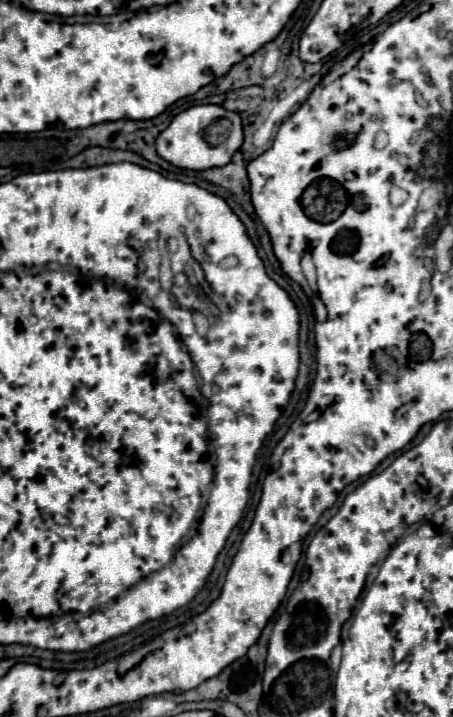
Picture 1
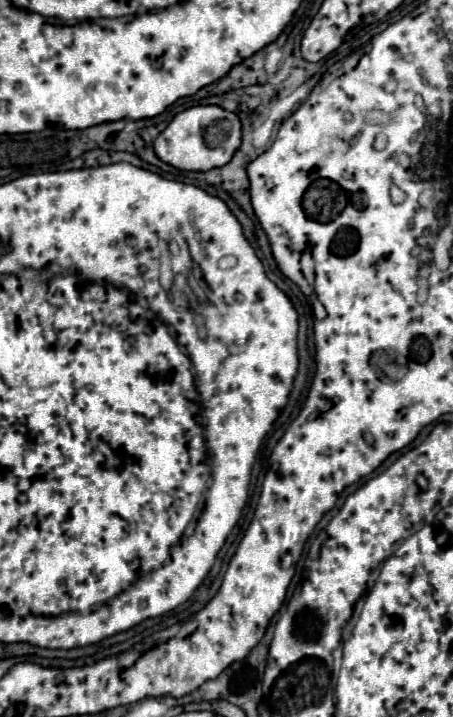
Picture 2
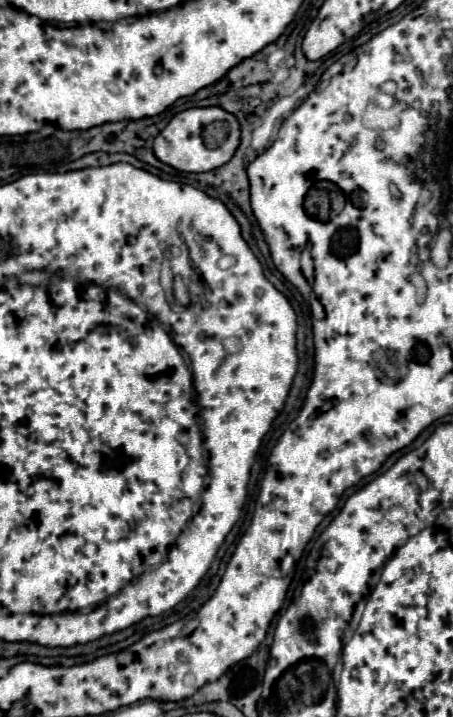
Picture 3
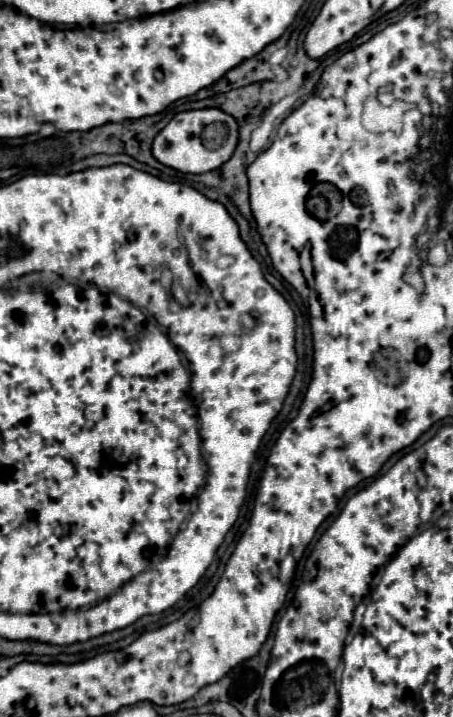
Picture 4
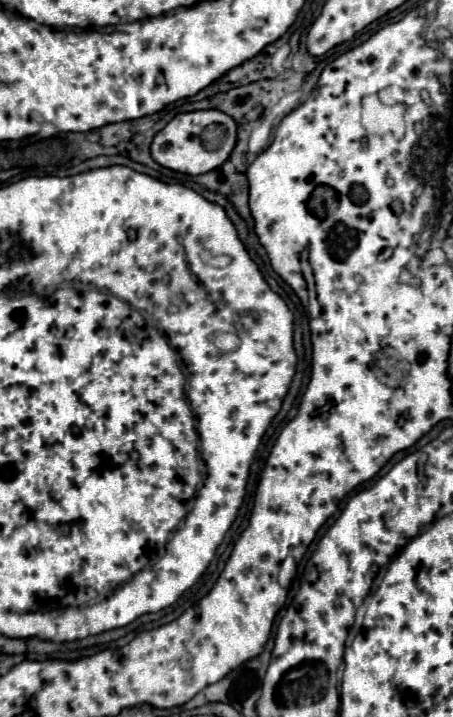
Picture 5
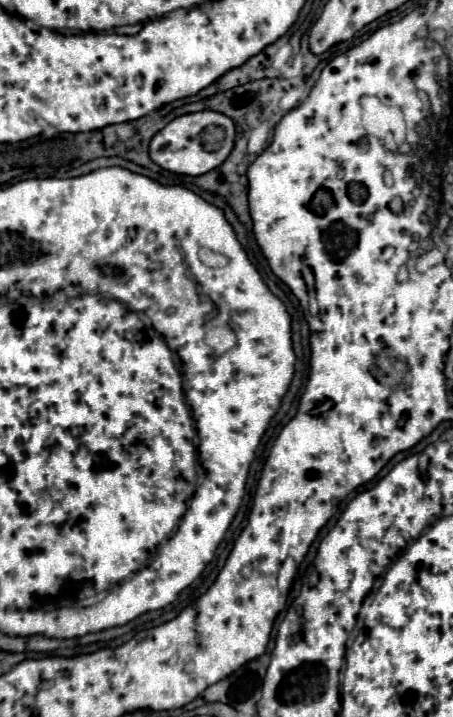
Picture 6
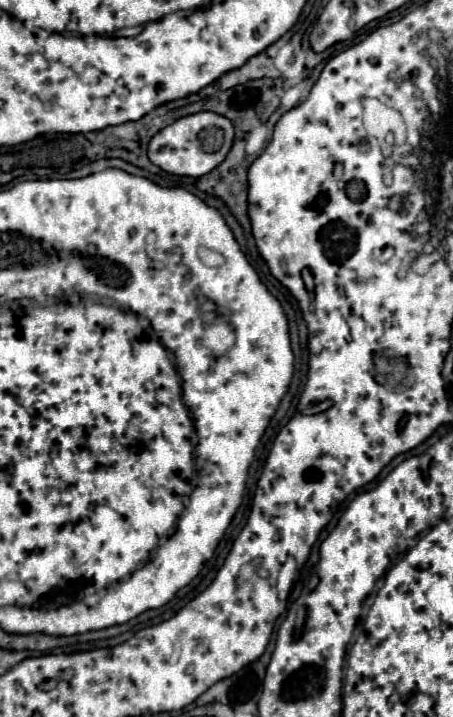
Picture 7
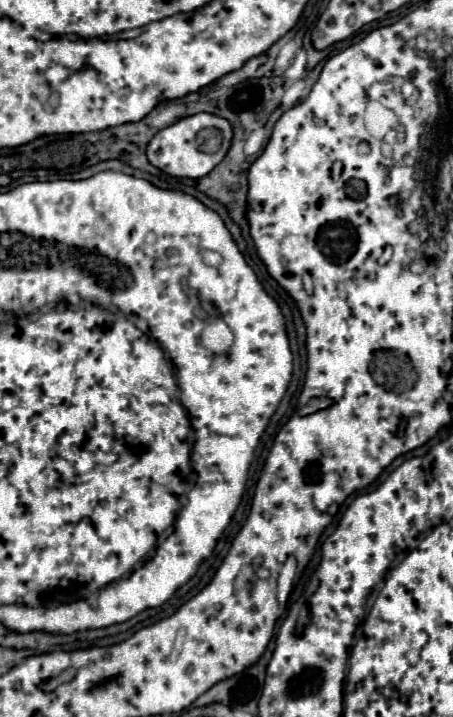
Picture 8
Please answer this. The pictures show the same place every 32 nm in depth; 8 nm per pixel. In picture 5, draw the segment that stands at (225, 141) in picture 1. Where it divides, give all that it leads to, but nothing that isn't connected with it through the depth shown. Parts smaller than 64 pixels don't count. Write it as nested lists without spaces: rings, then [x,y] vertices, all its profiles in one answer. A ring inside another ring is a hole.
[[[196,110],[196,112],[184,112],[174,116],[164,130],[160,130],[150,146],[152,158],[176,172],[184,174],[204,174],[214,168],[220,168],[230,152],[236,146],[236,124],[234,118],[220,110]]]

